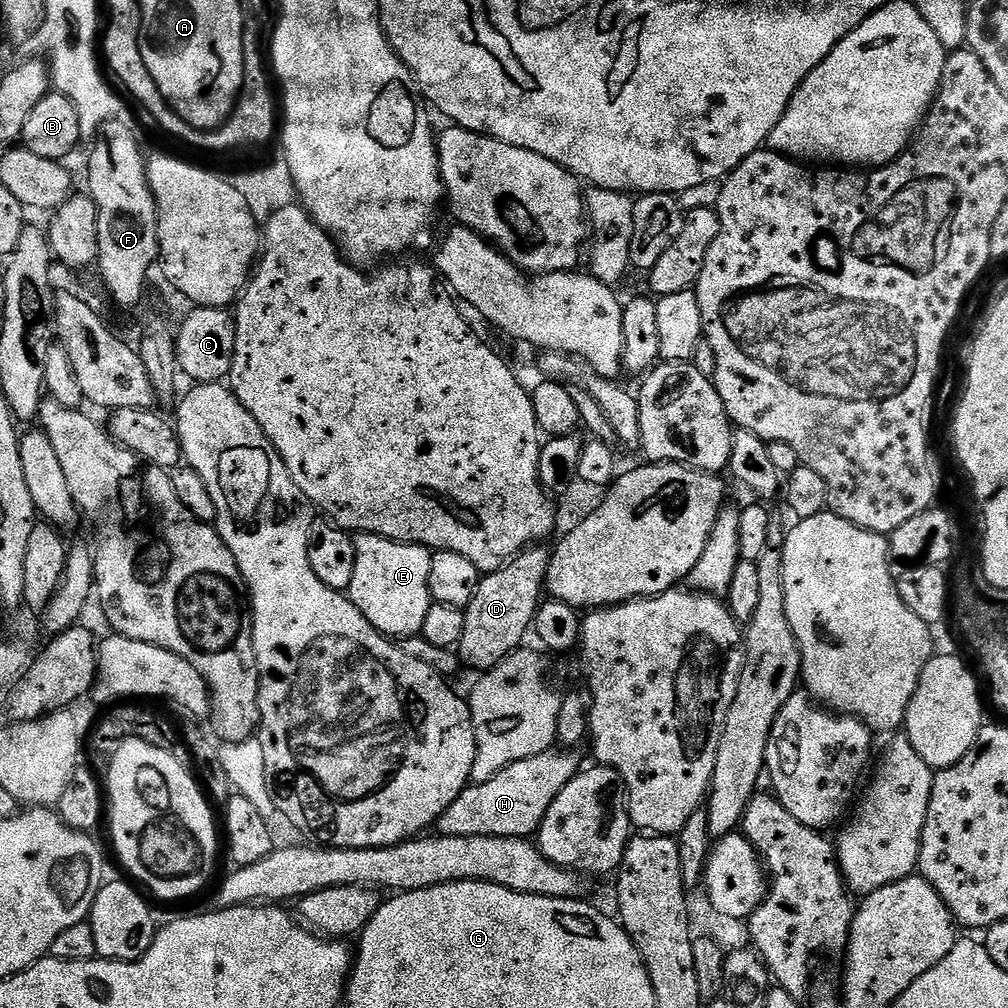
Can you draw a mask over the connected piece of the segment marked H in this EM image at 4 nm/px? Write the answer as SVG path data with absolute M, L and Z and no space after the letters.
M549 750L542 754L534 754L530 758L522 758L522 762L514 762L506 766L494 778L490 778L481 784L472 782L467 788L446 806L446 810L436 821L434 828L441 836L453 836L454 838L478 838L479 836L497 836L498 838L532 838L537 835L546 818L546 810L550 810L550 802L558 798L562 786L570 782L582 770L579 751L576 750Z

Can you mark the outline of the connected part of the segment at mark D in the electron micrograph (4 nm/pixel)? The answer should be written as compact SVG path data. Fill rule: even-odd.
M529 546L520 555L513 556L504 567L496 572L487 573L481 579L474 598L464 609L464 629L458 645L458 655L465 669L477 668L477 673L483 674L501 664L508 655L525 643L524 635L527 632L529 635L536 619L536 610L540 607L546 592L549 559L550 552L547 547L544 549L544 546Z

